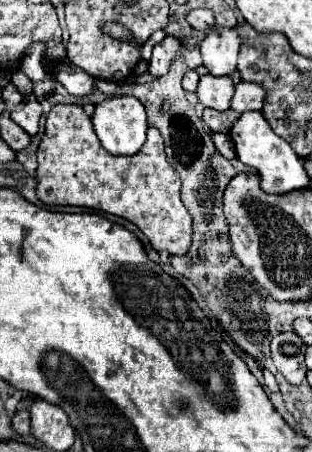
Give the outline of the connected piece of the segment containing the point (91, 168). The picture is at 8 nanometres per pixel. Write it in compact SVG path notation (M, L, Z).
M54 105L46 117L44 137L38 147L38 199L46 205L76 205L112 213L134 223L148 239L154 251L168 251L170 255L186 255L192 241L192 219L180 201L180 177L168 163L164 153L164 141L158 129L148 127L148 137L142 149L134 157L114 157L106 153L92 129L90 117L80 105Z

